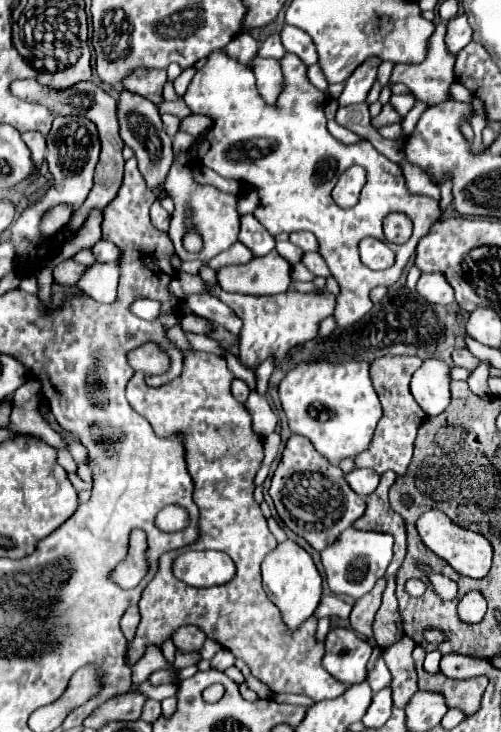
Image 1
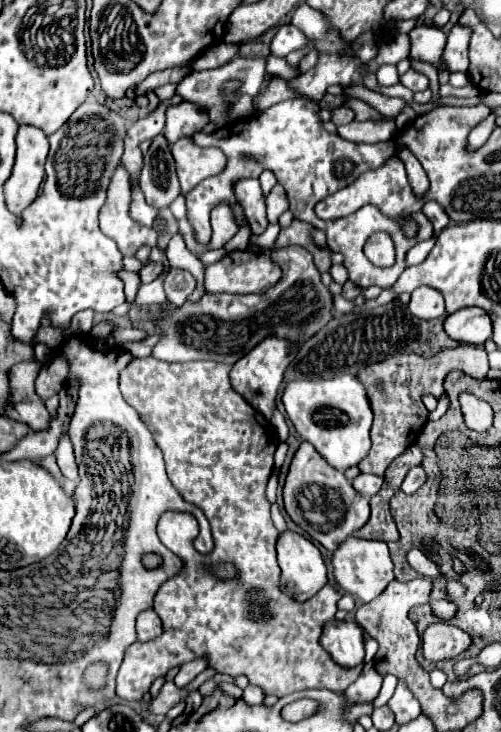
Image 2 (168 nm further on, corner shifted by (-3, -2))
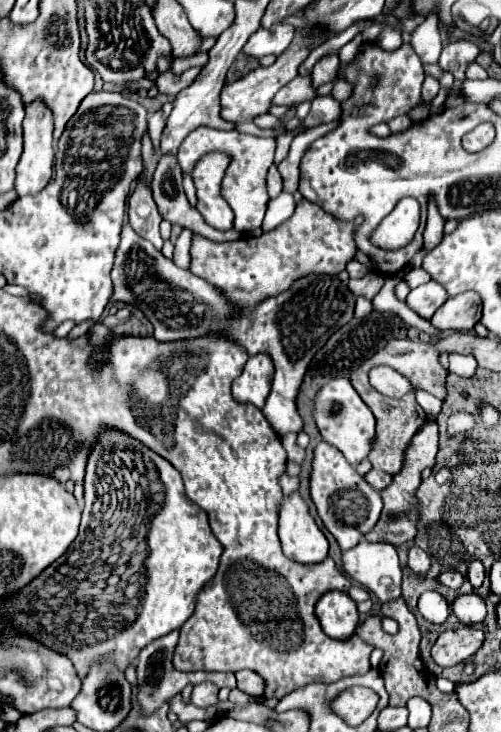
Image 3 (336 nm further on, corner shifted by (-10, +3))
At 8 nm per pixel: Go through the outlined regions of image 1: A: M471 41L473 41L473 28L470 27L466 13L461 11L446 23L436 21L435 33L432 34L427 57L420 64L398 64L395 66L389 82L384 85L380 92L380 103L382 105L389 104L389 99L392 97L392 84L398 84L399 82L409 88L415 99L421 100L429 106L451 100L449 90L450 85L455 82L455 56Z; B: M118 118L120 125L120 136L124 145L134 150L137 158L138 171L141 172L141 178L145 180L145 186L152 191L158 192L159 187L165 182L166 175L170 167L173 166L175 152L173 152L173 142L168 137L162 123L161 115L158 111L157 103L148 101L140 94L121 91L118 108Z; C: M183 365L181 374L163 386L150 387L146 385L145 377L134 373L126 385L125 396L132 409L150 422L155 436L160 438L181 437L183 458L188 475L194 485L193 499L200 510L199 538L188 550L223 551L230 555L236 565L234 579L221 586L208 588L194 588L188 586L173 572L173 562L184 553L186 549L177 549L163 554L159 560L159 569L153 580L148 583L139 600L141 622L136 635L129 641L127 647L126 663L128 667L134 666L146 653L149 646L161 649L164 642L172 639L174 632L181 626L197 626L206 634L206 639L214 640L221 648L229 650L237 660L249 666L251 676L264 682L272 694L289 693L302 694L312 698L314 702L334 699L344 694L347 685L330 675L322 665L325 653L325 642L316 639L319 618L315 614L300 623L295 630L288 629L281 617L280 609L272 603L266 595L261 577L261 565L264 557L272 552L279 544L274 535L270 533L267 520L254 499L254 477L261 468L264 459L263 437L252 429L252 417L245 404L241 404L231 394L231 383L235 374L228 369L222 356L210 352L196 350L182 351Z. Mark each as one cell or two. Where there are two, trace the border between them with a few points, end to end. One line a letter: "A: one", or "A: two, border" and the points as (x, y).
A: two, border (446, 23), (444, 45), (447, 51), (454, 57)
B: one
C: one

